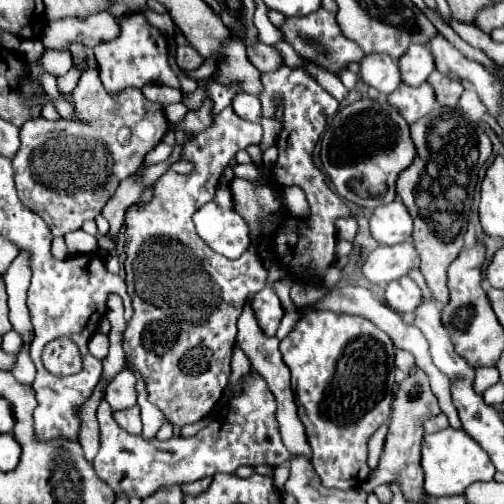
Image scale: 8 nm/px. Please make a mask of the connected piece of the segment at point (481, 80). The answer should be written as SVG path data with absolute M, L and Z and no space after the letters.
M440 33L430 39L430 49L436 59L436 69L440 69L442 73L448 73L448 77L456 77L462 85L470 83L478 91L488 113L496 117L496 109L500 109L500 105L498 105L500 103L500 85L496 85L496 81L492 81L492 75L488 73L488 69L484 69L482 63L464 57Z

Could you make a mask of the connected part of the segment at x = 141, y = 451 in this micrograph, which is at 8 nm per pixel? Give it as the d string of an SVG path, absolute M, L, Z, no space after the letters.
M260 375L250 377L244 385L244 393L236 395L222 409L222 415L214 417L194 437L172 437L170 441L160 441L156 437L146 439L144 435L130 435L124 429L120 429L116 421L112 421L112 409L106 401L100 401L98 405L98 425L100 425L100 451L94 459L94 471L104 483L108 483L114 489L116 495L126 495L128 499L132 497L146 499L156 491L160 491L162 487L192 483L216 473L234 473L240 465L260 465L260 463L280 465L286 463L286 459L290 457L288 449L284 449L276 425L276 399L268 389L268 385L264 385L264 379Z

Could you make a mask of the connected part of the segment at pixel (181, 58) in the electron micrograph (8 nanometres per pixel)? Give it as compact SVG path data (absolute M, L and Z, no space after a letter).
M178 47L176 63L184 71L194 71L194 69L198 69L202 65L202 57L192 47Z

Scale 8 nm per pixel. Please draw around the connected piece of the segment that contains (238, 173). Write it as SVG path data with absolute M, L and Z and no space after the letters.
M236 163L232 169L234 169L234 177L242 177L242 179L248 179L248 181L256 181L260 177L260 173L256 171L256 167L252 163L248 163L248 165Z

